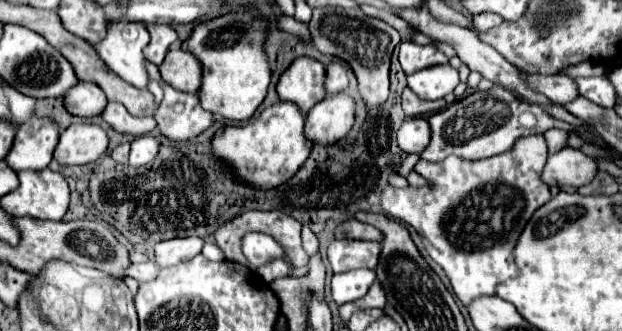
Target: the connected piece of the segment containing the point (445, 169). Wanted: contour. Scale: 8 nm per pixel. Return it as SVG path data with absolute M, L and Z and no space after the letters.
M532 135L528 139L520 139L508 153L480 161L458 159L454 155L440 163L420 159L418 173L428 181L428 185L406 189L386 187L382 191L382 207L390 217L414 227L420 233L428 255L444 269L456 297L462 301L464 307L468 307L478 297L496 295L496 287L500 283L516 277L516 263L512 255L514 245L534 211L548 203L548 199L552 197L548 185L540 179L546 157L548 149L544 137Z

